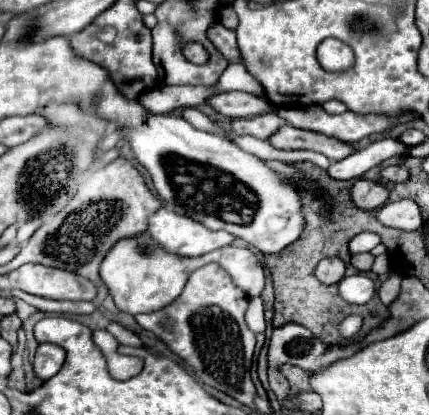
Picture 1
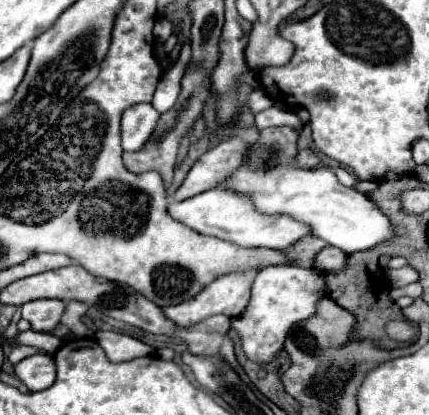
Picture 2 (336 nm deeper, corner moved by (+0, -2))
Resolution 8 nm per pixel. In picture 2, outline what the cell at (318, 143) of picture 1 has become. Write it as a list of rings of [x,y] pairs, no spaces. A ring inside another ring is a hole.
[[[230,138],[204,152],[190,168],[182,186],[174,192],[174,200],[186,200],[226,182],[228,176],[244,162],[246,146],[248,142],[242,138]]]

